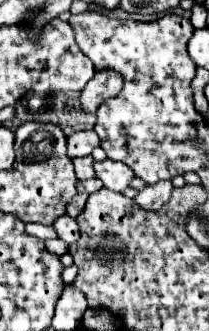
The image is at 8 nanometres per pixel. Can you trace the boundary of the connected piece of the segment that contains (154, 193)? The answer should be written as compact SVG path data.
M161 180L157 184L151 184L151 186L145 186L143 190L139 190L139 194L133 200L139 208L143 208L147 212L155 212L171 198L171 192L173 192L171 180Z

